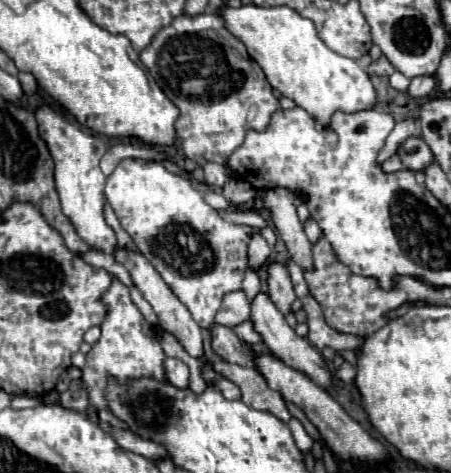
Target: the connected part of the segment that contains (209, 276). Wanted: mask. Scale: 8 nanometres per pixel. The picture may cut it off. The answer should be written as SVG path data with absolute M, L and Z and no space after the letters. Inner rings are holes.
M135 158L121 160L115 172L107 178L105 198L115 210L115 216L121 222L123 230L133 238L137 250L153 264L153 268L173 290L173 294L187 306L193 320L203 330L207 330L215 320L223 296L227 292L241 290L241 282L247 270L247 244L251 240L253 228L223 220L217 210L207 206L203 196L185 178L171 174L159 162L145 162Z

